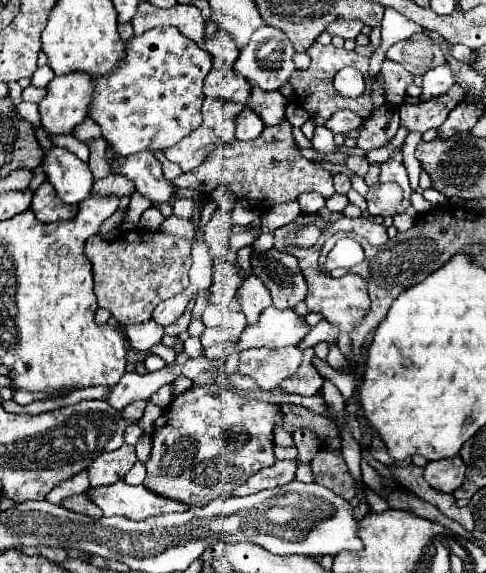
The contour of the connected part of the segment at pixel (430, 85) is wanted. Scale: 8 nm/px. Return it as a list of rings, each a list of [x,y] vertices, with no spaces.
[[[450,65],[440,67],[440,69],[432,69],[432,73],[424,75],[420,101],[428,101],[428,99],[438,97],[440,93],[444,93],[444,89],[450,89],[454,83],[456,83],[456,77],[454,77]]]

